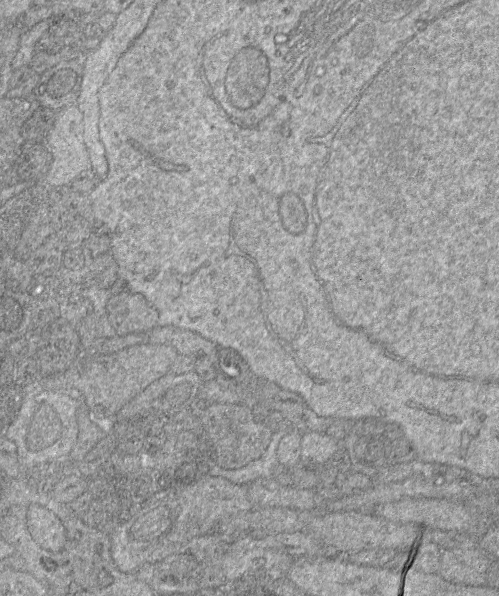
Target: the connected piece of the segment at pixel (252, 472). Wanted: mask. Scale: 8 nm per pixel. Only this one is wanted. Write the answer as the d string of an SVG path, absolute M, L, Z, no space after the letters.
M292 426L288 429L282 429L273 433L272 440L270 441L264 453L253 462L239 469L223 469L215 465L208 472L208 476L222 477L237 485L247 485L258 478L272 478L274 470L279 463L277 457L277 447L281 438L291 430Z

